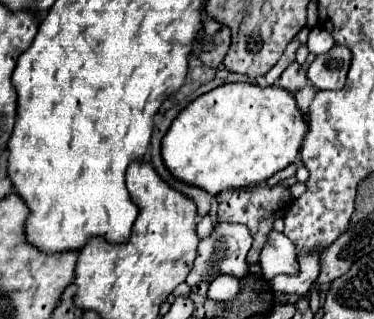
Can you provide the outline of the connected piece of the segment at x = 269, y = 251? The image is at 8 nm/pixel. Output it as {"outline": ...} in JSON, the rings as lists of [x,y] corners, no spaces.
{"outline":[[[272,230],[260,252],[260,266],[266,280],[272,280],[276,274],[296,274],[298,260],[290,238],[286,238],[282,232]]]}

